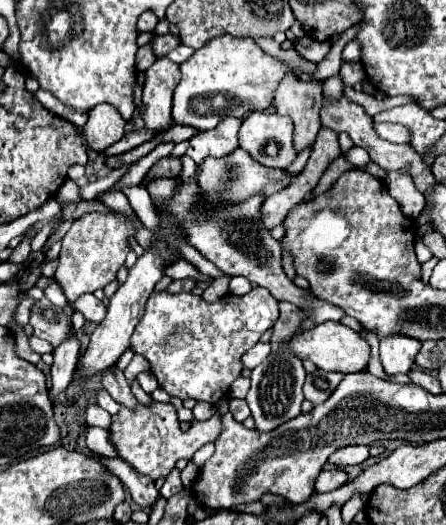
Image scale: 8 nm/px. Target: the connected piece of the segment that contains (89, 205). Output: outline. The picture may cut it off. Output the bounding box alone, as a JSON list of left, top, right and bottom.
[61,200,109,220]

